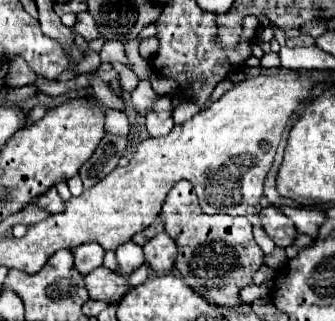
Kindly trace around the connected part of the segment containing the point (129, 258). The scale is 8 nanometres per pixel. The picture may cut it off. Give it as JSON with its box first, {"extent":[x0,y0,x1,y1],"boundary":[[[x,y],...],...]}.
{"extent":[117,242,145,278],"boundary":[[[135,242],[123,244],[121,248],[117,248],[117,260],[119,260],[119,268],[121,268],[123,276],[127,278],[135,268],[145,264],[143,248],[139,244],[135,244]]]}

